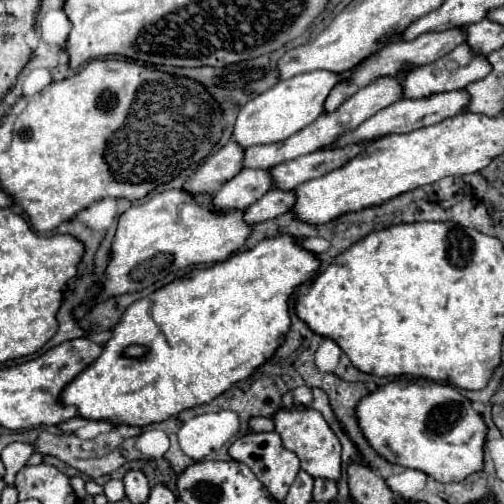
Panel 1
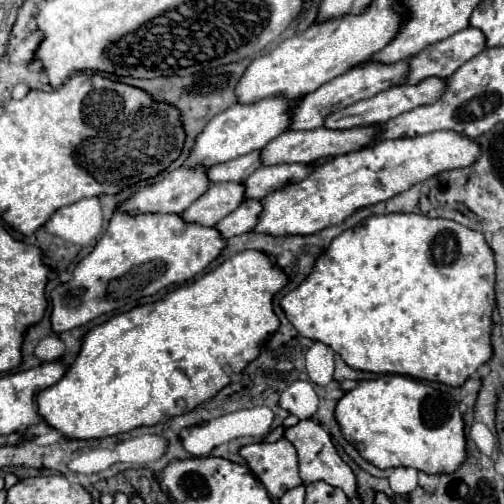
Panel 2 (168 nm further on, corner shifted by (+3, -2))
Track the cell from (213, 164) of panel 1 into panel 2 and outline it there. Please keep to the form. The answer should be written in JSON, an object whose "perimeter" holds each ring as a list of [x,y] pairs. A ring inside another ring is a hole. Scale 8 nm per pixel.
{"perimeter":[[[180,167],[168,173],[160,183],[138,189],[138,193],[120,205],[120,211],[126,213],[180,213],[186,211],[212,183],[204,179],[208,167],[200,171],[188,171]]]}

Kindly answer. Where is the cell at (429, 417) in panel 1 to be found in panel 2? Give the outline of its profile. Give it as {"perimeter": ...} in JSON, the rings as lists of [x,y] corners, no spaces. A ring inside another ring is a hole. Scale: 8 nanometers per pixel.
{"perimeter":[[[382,375],[378,379],[360,381],[356,389],[348,391],[336,405],[336,421],[340,423],[342,435],[356,449],[360,455],[380,469],[390,467],[414,467],[428,475],[438,473],[452,473],[464,463],[466,455],[466,435],[464,435],[464,419],[458,409],[458,403],[450,397],[440,393],[438,389],[416,381],[404,375]]]}

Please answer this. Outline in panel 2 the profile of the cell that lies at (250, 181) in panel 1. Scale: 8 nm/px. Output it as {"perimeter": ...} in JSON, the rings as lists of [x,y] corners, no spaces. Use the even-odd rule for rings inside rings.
{"perimeter":[[[216,183],[216,187],[210,185],[210,189],[196,199],[182,217],[190,223],[200,225],[216,225],[220,219],[236,211],[240,203],[244,201],[244,183]]]}

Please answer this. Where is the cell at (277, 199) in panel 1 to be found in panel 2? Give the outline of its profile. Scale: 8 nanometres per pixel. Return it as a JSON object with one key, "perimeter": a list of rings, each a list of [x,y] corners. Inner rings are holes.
{"perimeter":[[[246,199],[236,211],[232,211],[222,221],[218,221],[216,229],[222,233],[224,239],[230,239],[252,231],[252,227],[256,227],[256,219],[260,219],[260,201]]]}

